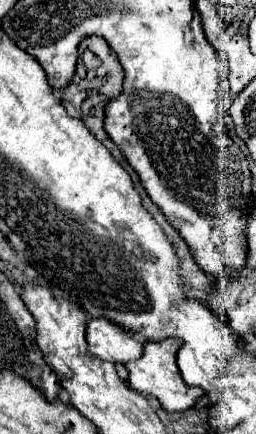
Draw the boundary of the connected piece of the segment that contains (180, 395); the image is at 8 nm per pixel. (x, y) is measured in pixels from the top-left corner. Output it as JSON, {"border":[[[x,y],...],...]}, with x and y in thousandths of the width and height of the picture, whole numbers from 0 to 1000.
{"border":[[[652,779],[625,783],[625,788],[578,788],[563,797],[555,825],[539,825],[523,834],[492,834],[492,848],[508,857],[508,866],[500,866],[508,894],[523,894],[531,903],[570,908],[570,912],[609,912],[648,949],[734,945],[766,926],[766,917],[781,917],[797,908],[773,894],[727,889],[727,880],[711,876],[703,853],[688,843],[688,825],[703,797],[711,797],[711,783],[695,779]]]}

